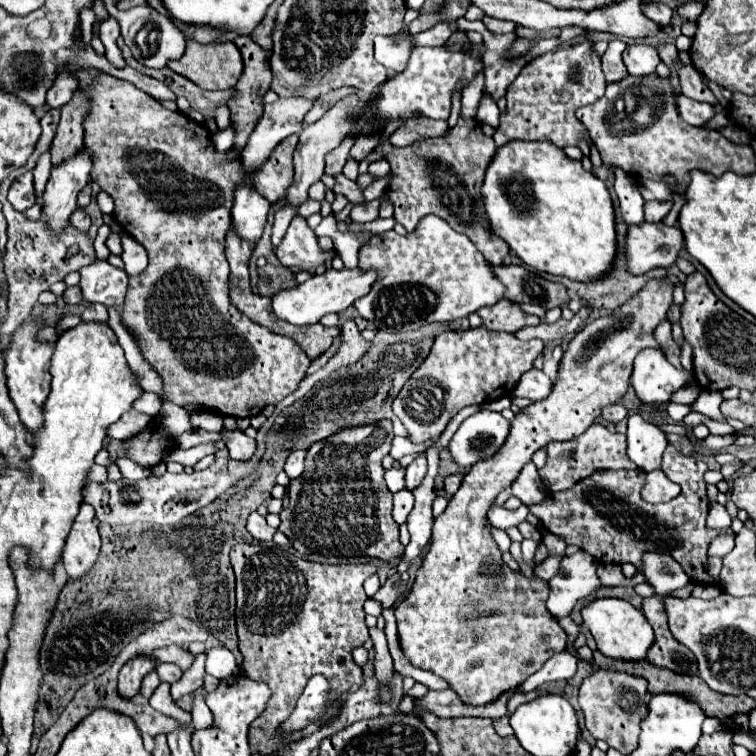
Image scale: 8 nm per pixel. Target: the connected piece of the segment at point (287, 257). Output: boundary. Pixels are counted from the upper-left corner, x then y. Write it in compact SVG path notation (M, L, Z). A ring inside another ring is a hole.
M295 217L277 249L277 259L281 265L291 267L299 265L305 269L317 269L321 263L331 261L337 257L335 251L323 253L317 245L315 233L307 227L307 221L303 217Z

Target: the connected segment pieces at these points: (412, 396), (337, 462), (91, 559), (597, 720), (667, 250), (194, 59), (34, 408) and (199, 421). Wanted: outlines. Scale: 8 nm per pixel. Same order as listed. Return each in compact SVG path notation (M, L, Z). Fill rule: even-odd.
M485 327L445 331L435 339L435 347L423 361L423 367L403 385L403 391L393 403L393 413L401 419L413 443L437 437L463 407L481 405L505 395L509 397L519 377L533 367L543 347L545 343L539 339L519 341L511 333L489 331Z
M383 419L375 425L339 431L325 443L309 447L303 475L287 487L279 525L295 551L301 555L377 557L381 561L397 561L403 555L399 525L391 517L393 493L385 485L381 467L393 437L391 421Z
M81 503L81 509L73 519L63 547L63 565L69 581L81 579L85 573L91 571L99 557L99 549L101 539L95 523L95 511L91 505Z
M595 671L579 689L579 707L585 715L585 727L595 739L603 739L609 747L629 755L637 747L639 723L647 715L647 681L615 671Z
M641 223L631 225L627 235L627 265L635 275L647 273L655 267L675 265L677 253L683 247L683 231L665 223Z
M187 41L183 59L169 63L169 69L193 81L207 91L225 91L231 89L241 73L243 61L233 43L209 43L199 45Z
M25 321L13 335L11 347L5 351L5 373L7 373L7 387L9 395L19 411L19 417L23 425L35 433L39 427L43 427L43 405L47 401L47 395L51 391L51 375L49 375L49 359L53 355L51 343L39 343L35 341L35 333L39 331L37 321Z
M193 413L191 423L199 429L205 429L205 431L223 429L223 419L221 419L221 415L215 415L215 413Z

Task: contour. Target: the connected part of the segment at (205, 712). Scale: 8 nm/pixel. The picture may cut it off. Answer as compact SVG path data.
M197 697L193 701L191 715L193 715L193 727L195 729L209 729L213 725L213 715L201 697Z

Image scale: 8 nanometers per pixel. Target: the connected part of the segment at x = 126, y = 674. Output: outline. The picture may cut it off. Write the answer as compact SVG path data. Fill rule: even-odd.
M135 657L131 659L119 673L119 685L117 685L117 691L123 699L133 699L139 689L141 689L141 681L143 677L155 667L157 663L151 659L151 657Z

